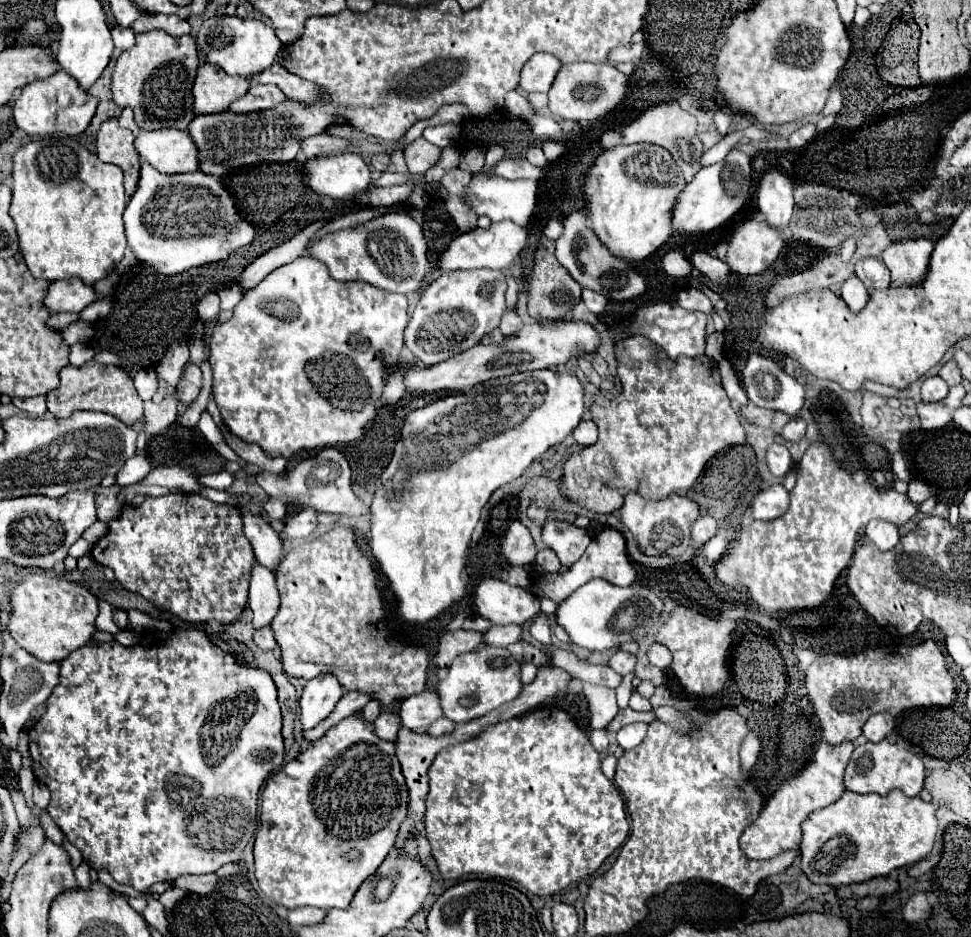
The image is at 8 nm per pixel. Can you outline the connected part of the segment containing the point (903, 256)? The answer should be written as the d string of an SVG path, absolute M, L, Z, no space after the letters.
M911 239L887 247L883 261L891 271L891 287L917 287L917 283L925 279L933 247L929 239Z

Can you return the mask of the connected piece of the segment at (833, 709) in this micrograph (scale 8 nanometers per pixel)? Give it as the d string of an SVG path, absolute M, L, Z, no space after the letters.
M935 641L895 651L867 649L857 655L819 655L805 671L807 691L819 715L823 739L831 745L853 741L861 735L861 727L875 713L897 715L909 707L951 705L955 697L955 681L945 667L945 657Z

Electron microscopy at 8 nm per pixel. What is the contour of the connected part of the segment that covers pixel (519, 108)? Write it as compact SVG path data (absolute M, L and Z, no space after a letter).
M513 89L505 95L505 107L509 109L511 115L515 115L519 119L525 119L525 121L529 121L531 117L537 115L531 101L525 95L521 95L521 91L517 91L517 89Z

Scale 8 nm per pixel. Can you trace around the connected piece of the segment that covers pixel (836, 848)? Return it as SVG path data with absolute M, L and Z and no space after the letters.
M893 789L889 795L881 797L877 793L851 793L845 791L831 807L813 811L803 825L801 839L801 869L813 883L829 883L829 885L851 885L869 881L873 877L889 875L893 869L909 867L925 859L937 835L937 805L925 803L919 797L907 797L901 791Z

